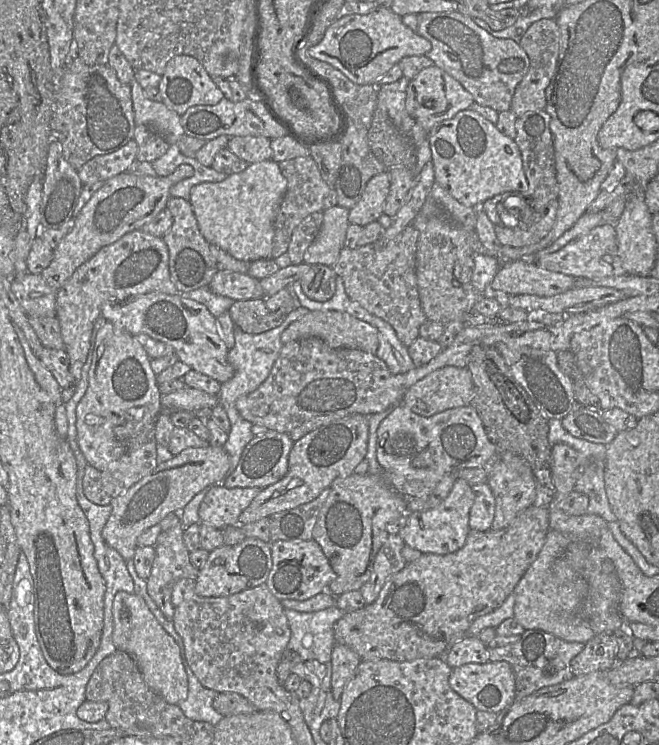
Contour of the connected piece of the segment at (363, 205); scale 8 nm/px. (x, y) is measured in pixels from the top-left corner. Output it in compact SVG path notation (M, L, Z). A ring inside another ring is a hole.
M389 171L373 176L367 183L361 198L349 211L349 223L362 227L377 221L384 213L384 205L390 191Z

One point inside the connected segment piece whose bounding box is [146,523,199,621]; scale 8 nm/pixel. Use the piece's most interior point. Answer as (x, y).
(172, 562)

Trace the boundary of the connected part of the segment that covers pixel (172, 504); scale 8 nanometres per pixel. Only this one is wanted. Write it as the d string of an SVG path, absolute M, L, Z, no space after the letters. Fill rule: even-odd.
M209 444L191 447L168 461L157 465L148 476L130 487L111 502L112 512L102 537L125 561L133 560L138 537L148 528L159 524L168 514L183 509L204 488L223 483L230 469L229 455L223 446Z

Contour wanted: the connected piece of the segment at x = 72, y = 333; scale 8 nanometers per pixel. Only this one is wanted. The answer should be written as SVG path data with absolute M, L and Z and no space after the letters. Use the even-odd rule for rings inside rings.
M141 229L126 233L116 242L102 247L80 265L56 294L56 317L60 324L65 351L69 357L69 371L73 385L62 389L62 403L72 397L87 360L95 321L105 303L123 304L150 292L168 295L182 294L169 271L169 250L163 237L156 237Z

